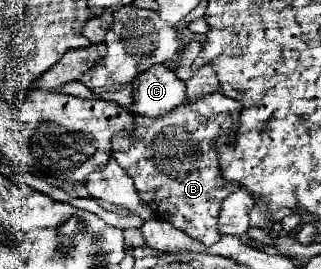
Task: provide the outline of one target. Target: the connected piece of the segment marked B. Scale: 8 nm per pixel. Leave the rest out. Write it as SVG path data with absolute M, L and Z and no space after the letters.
M209 93L199 101L185 101L157 119L135 115L133 133L121 131L121 135L111 139L115 161L133 177L139 197L151 207L155 217L169 221L203 245L219 241L219 207L225 197L239 189L239 183L223 179L217 151L219 137L229 135L229 145L235 141L231 133L237 127L239 113L241 103L223 93Z

